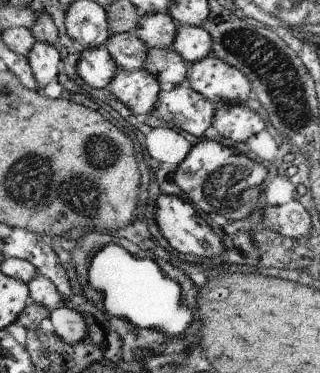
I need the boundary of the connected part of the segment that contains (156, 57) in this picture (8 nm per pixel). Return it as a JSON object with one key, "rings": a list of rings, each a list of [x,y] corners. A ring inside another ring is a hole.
{"rings":[[[149,49],[143,69],[159,79],[163,89],[171,89],[187,79],[187,63],[173,49]]]}

